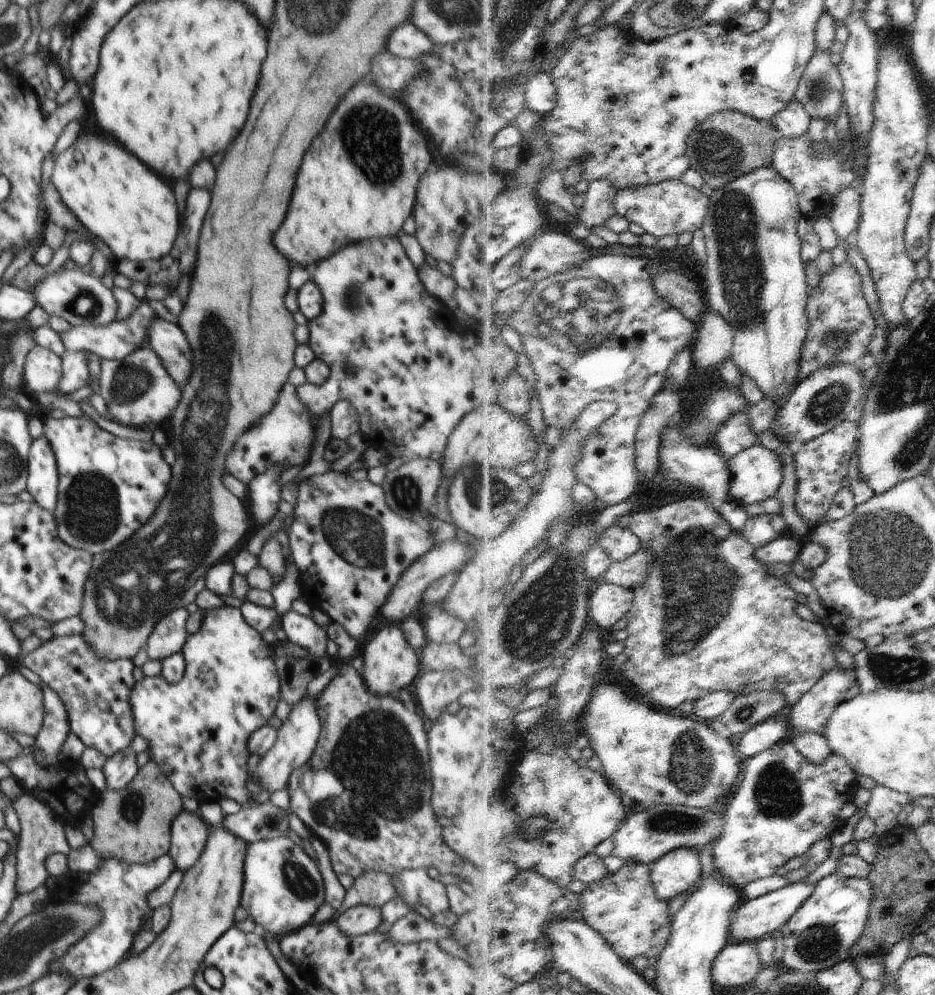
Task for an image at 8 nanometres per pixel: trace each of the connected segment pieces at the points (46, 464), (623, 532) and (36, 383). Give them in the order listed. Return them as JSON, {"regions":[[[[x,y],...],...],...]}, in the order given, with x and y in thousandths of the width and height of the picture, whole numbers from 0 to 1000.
{"regions":[[[[47,436],[34,443],[30,457],[30,470],[27,476],[30,478],[28,480],[28,492],[34,497],[41,509],[57,516],[62,505],[62,466],[60,466],[53,444]]],[[[657,528],[646,535],[643,546],[658,565],[676,561],[686,551],[686,540],[674,530]]],[[[39,347],[26,362],[24,390],[29,396],[36,400],[40,396],[60,393],[66,378],[65,359]]]]}

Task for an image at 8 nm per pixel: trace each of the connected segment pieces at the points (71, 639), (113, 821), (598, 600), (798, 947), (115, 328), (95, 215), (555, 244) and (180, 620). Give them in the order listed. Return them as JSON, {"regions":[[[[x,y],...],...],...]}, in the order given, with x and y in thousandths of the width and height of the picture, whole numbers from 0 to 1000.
{"regions":[[[[81,637],[56,640],[39,653],[24,658],[21,665],[63,697],[72,714],[76,735],[92,751],[104,752],[117,761],[133,754],[147,739],[139,710],[139,695],[147,684],[141,663],[109,661],[92,647],[88,637]]],[[[160,764],[149,772],[145,782],[126,794],[113,794],[104,798],[103,807],[98,814],[98,826],[101,840],[96,846],[98,852],[110,863],[123,862],[137,868],[156,868],[180,859],[183,847],[183,828],[186,821],[195,816],[195,802],[188,796],[184,786],[178,782],[173,772],[169,770],[167,764]]],[[[644,586],[633,598],[631,617],[635,629],[659,632],[663,623],[672,621],[679,608],[679,595],[665,588]]],[[[895,874],[875,887],[874,895],[862,906],[862,909],[848,921],[842,929],[837,942],[840,957],[834,968],[837,974],[855,975],[863,978],[892,973],[910,962],[910,956],[925,940],[932,922],[935,905],[935,889],[930,882],[905,881]]],[[[154,301],[150,308],[133,323],[122,323],[120,326],[110,329],[76,327],[71,334],[66,334],[63,338],[71,353],[77,353],[78,355],[101,354],[109,361],[130,362],[141,354],[150,352],[150,350],[160,349],[160,346],[158,346],[158,330],[165,322],[169,322],[169,318]]],[[[89,131],[83,141],[57,159],[58,169],[55,176],[56,185],[64,195],[66,203],[88,223],[98,238],[106,239],[118,249],[122,263],[163,263],[172,260],[182,253],[182,199],[184,189],[180,183],[167,175],[163,169],[143,159],[130,146],[116,143],[109,137]]],[[[584,232],[580,239],[571,241],[558,263],[559,279],[573,284],[588,277],[607,273],[633,261],[635,255],[627,242],[619,242],[611,234]]],[[[193,610],[183,614],[165,628],[157,643],[160,663],[172,663],[194,655],[202,638],[199,633],[201,620],[199,610]]]]}

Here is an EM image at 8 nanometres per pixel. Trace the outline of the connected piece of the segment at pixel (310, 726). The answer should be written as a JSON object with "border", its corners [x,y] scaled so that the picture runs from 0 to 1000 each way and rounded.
{"border":[[[327,701],[316,708],[310,720],[304,724],[304,728],[301,728],[298,734],[296,734],[296,743],[293,750],[279,761],[270,780],[287,796],[292,797],[295,794],[306,792],[312,776],[317,773],[325,774],[329,764],[334,762],[343,735],[343,718],[338,714],[336,708],[338,708],[337,703]]]}

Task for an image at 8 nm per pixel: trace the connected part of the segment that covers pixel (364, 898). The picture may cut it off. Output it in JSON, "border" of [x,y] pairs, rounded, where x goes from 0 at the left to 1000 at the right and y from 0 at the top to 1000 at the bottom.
{"border":[[[396,874],[380,882],[378,889],[370,894],[366,912],[359,916],[359,920],[376,911],[391,909],[391,911],[407,912],[425,901],[419,890],[419,879],[409,874]]]}

